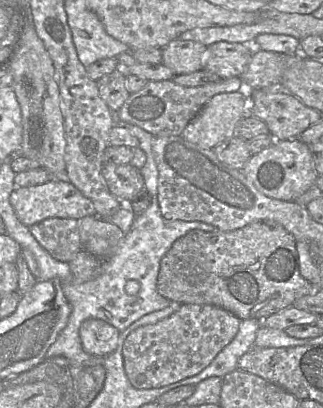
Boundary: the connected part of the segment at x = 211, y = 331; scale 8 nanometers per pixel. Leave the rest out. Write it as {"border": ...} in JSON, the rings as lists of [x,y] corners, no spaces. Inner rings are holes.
{"border":[[[182,304],[169,317],[127,336],[122,351],[126,376],[136,389],[152,389],[197,375],[234,339],[240,323],[234,314],[214,305]]]}

